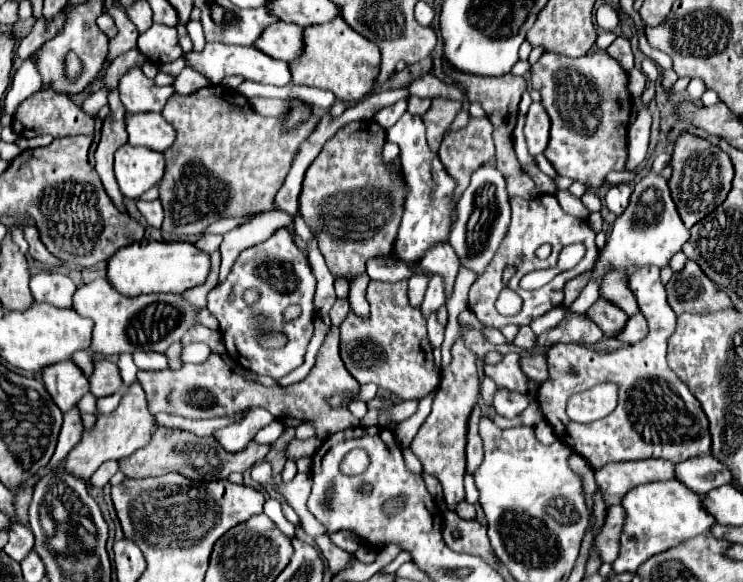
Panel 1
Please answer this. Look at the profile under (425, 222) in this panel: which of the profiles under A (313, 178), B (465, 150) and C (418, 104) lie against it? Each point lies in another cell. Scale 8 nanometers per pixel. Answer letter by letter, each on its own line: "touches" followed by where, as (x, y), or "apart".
A: touches (402, 214)
B: touches (453, 186)
C: touches (413, 113)

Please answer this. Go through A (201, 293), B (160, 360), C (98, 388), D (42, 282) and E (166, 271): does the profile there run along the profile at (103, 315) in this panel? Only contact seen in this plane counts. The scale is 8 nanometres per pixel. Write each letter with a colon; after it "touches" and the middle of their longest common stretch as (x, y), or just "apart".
A: touches (189, 303)
B: touches (148, 350)
C: touches (93, 371)
D: touches (72, 295)
E: touches (138, 295)

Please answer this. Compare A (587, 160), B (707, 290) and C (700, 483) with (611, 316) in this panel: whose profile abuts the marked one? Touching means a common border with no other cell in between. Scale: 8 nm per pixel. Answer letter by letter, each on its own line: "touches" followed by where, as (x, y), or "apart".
A: apart
B: apart
C: apart

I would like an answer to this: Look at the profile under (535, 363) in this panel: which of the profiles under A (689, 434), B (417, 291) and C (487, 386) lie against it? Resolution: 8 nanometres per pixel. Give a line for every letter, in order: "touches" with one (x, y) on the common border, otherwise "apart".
A: touches (547, 371)
B: apart
C: apart

